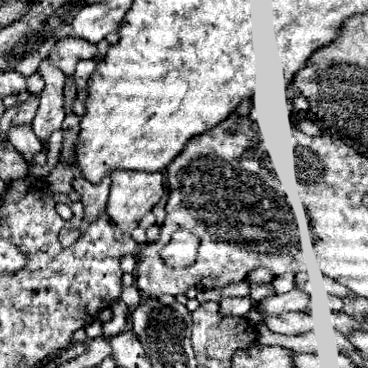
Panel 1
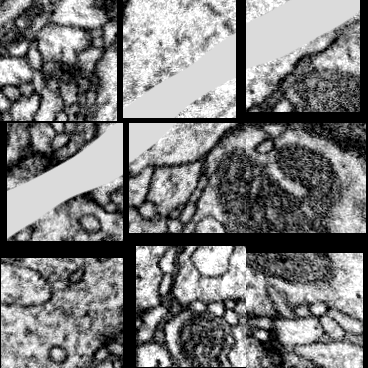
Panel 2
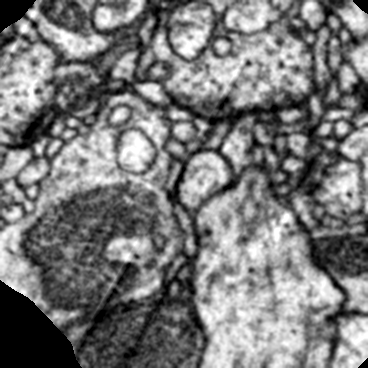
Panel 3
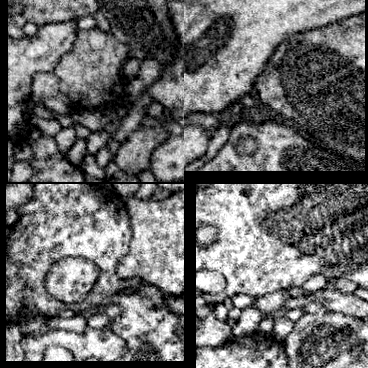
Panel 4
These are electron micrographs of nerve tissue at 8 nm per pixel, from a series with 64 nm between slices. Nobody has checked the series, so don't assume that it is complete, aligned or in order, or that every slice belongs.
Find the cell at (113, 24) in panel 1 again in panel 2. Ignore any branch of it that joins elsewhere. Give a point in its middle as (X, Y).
(79, 9)

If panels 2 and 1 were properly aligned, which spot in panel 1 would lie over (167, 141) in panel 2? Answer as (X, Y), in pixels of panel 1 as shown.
(132, 140)

